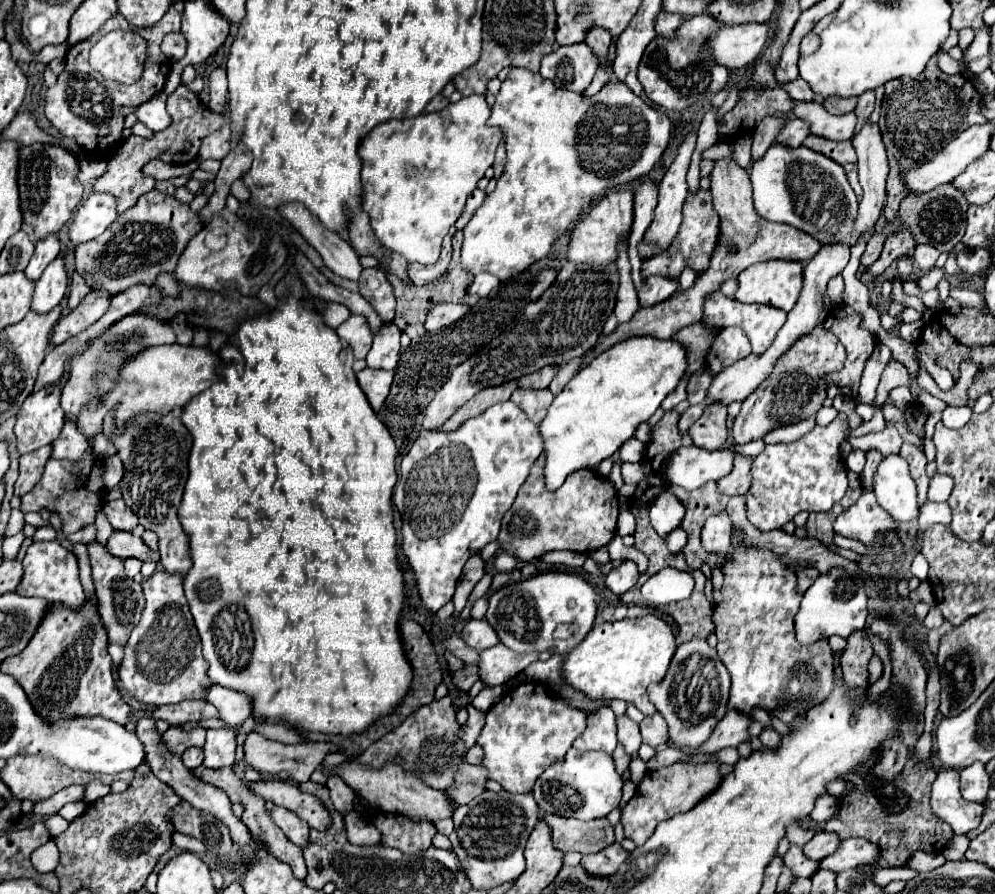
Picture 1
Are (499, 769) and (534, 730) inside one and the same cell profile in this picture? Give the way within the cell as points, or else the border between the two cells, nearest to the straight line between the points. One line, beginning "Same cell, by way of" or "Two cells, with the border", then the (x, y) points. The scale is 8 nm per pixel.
Same cell, by way of (514, 742)

